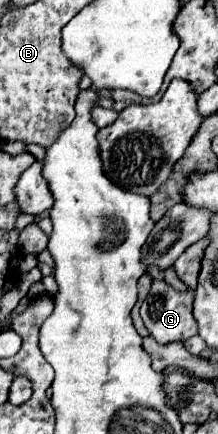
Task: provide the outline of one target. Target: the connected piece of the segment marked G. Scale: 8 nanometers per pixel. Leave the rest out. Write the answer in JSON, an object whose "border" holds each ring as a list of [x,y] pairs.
{"border":[[[154,281],[148,297],[144,299],[144,303],[140,307],[140,317],[146,325],[146,329],[150,331],[150,335],[160,345],[168,345],[174,341],[186,341],[186,339],[198,335],[196,319],[192,315],[192,301],[194,301],[194,289],[188,289],[182,293],[182,291],[172,289],[166,281]]]}

